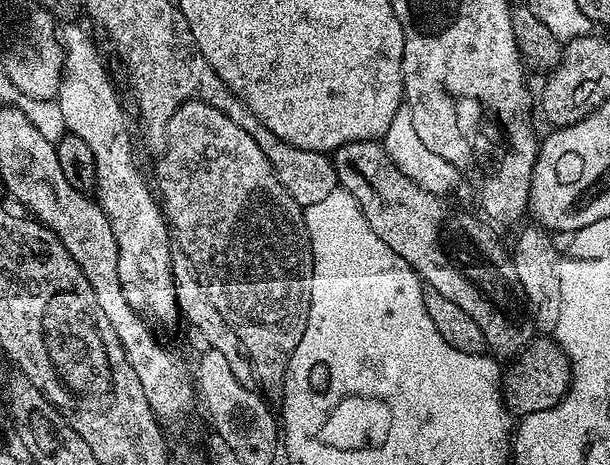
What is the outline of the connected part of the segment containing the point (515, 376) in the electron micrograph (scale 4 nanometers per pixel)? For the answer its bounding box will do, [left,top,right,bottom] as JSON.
[501,339,571,418]

